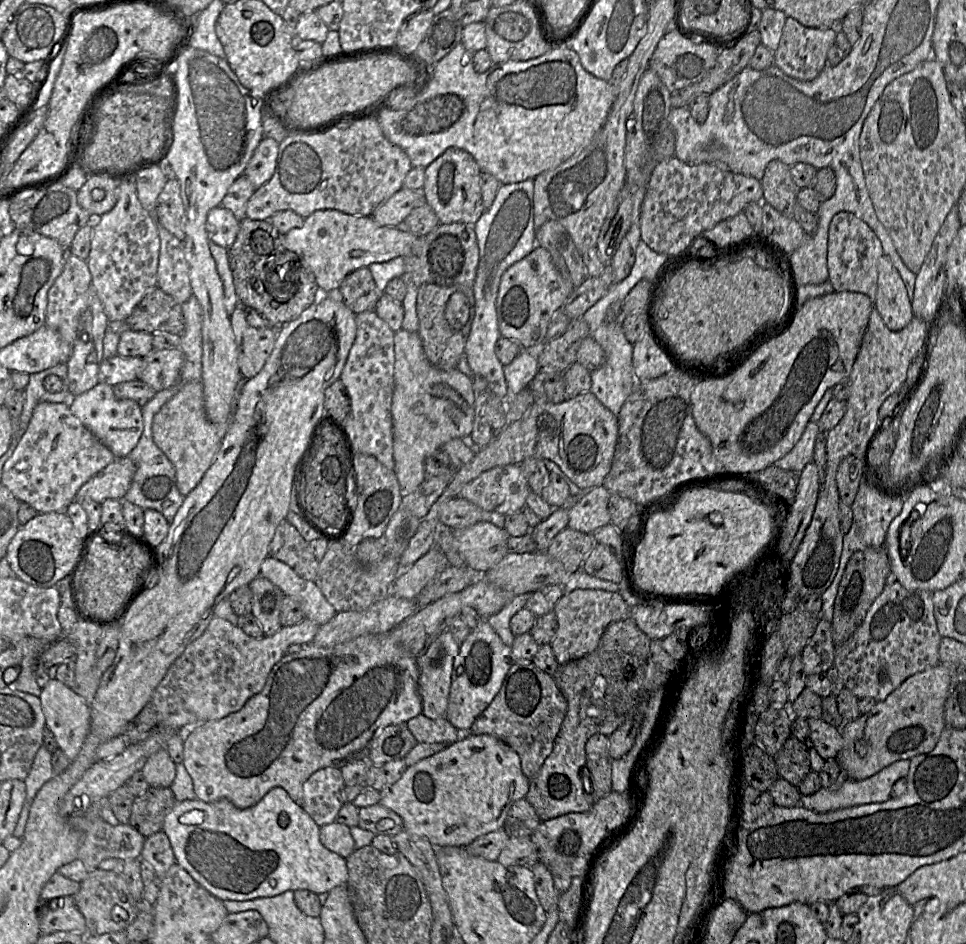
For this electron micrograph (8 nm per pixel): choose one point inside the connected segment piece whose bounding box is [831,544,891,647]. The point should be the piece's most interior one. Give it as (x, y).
(866, 572)

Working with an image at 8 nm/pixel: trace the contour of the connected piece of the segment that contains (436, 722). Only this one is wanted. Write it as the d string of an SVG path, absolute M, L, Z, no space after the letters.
M422 713L410 719L406 724L418 743L444 743L450 745L461 737L471 733L471 729L468 733L463 733L453 726L446 718L430 719Z

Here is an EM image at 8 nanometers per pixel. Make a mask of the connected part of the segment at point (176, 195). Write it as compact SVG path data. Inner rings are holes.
M168 179L157 199L157 223L184 241L185 215L178 180Z

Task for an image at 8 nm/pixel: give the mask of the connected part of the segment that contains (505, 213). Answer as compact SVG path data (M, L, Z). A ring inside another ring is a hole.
M528 179L519 183L501 184L491 207L485 210L474 224L474 231L479 247L479 263L473 284L475 316L467 338L465 354L473 374L485 378L492 391L499 398L505 398L508 392L509 394L516 394L527 388L539 369L538 351L522 348L515 359L505 366L501 364L495 353L496 342L501 337L496 311L496 299L501 277L511 265L527 256L536 246L534 228L534 179Z

